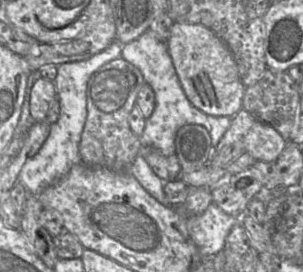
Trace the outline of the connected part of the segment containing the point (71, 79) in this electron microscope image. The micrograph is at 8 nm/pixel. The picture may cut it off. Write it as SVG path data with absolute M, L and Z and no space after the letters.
M114 41L106 49L87 60L67 62L57 66L57 76L53 83L56 88L56 98L60 105L60 114L58 120L50 125L48 138L38 153L24 163L19 174L18 181L28 190L30 194L38 197L44 189L57 183L64 176L66 176L74 165L81 163L79 144L87 117L86 89L88 80L91 75L101 66L111 60L120 58L122 47L123 46L120 43Z

